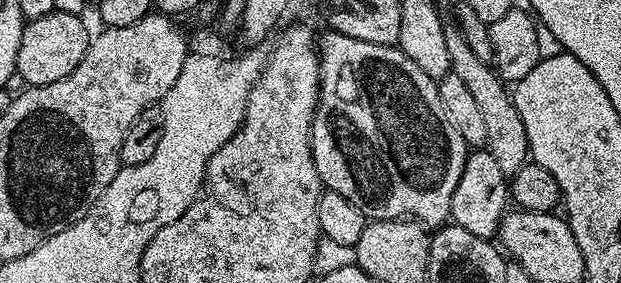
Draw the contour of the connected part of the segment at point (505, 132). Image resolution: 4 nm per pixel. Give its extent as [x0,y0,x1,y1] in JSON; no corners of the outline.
[446,27,530,177]

